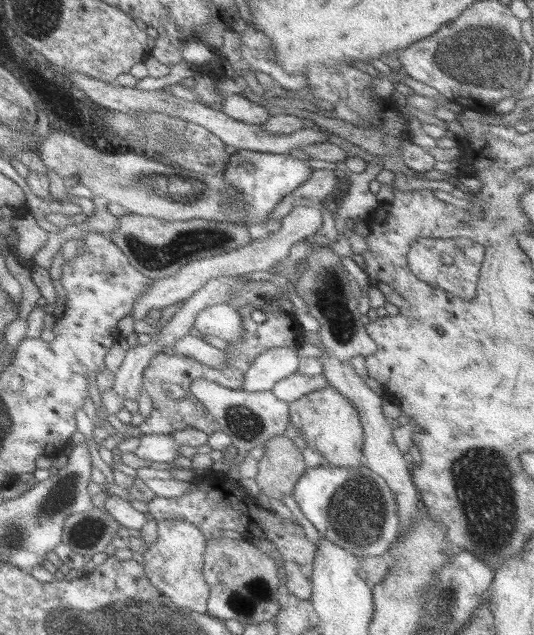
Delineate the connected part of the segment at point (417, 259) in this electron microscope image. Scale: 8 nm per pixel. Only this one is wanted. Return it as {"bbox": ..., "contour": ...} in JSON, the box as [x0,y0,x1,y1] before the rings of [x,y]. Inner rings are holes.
{"bbox":[406,238,485,300],"contour":[[[418,238],[410,244],[406,253],[408,268],[416,278],[434,288],[459,296],[462,300],[474,300],[484,257],[485,249],[468,238]],[[444,256],[452,258],[450,265],[444,264]]]}

